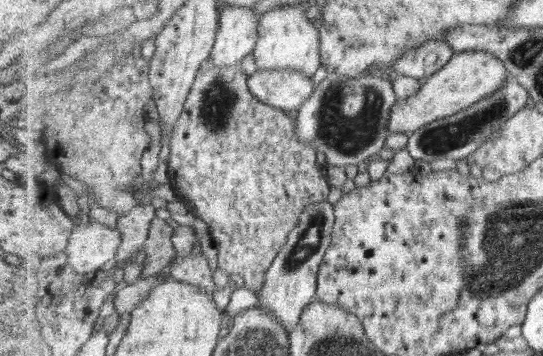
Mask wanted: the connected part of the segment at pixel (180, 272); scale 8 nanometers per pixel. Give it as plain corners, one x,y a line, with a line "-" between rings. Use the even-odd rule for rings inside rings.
188,254
184,257
178,255
174,261
171,262
169,268
170,275
182,283
190,283
190,285
200,285
200,289
204,293
214,295
216,291
216,283
210,271
210,265
204,255

